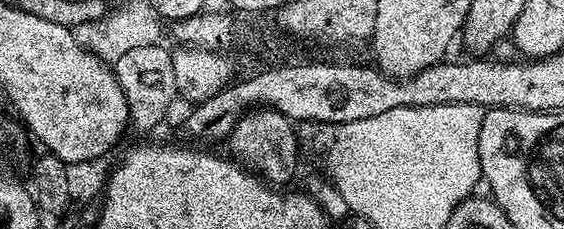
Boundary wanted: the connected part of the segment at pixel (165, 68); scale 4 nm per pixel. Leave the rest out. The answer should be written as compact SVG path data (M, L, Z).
M157 43L133 48L119 53L117 60L112 64L114 76L124 90L131 129L134 128L142 134L152 131L161 122L166 110L178 96L173 53L163 46Z

